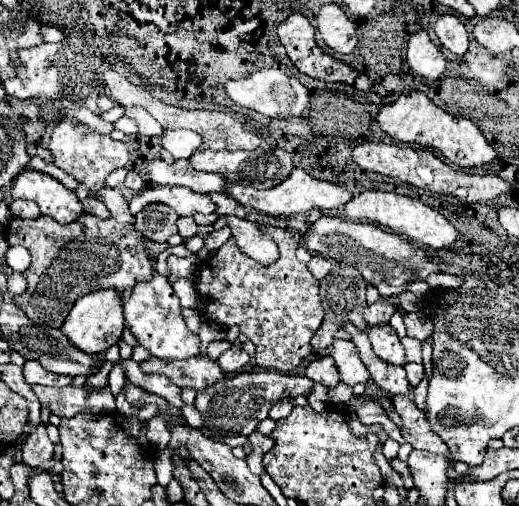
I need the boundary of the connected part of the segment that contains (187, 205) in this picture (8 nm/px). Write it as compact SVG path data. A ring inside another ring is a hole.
M150 187L140 191L130 199L130 213L140 213L150 203L164 203L172 207L178 215L194 215L194 213L214 213L216 205L208 199L208 195L194 193L186 187Z

